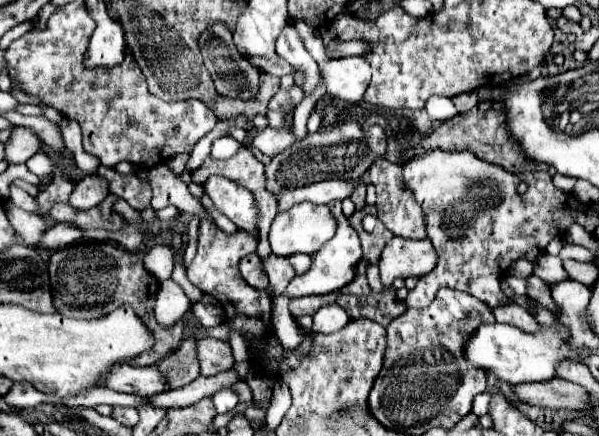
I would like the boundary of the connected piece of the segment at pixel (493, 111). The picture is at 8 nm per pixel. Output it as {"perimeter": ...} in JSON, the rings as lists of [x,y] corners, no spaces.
{"perimeter":[[[494,100],[480,102],[472,110],[442,122],[428,138],[422,140],[420,146],[416,146],[416,154],[436,150],[436,148],[440,148],[440,150],[470,150],[478,158],[482,158],[482,160],[486,160],[490,164],[504,166],[510,172],[520,170],[522,166],[530,164],[530,160],[522,156],[516,142],[508,136],[508,132],[504,128],[504,120],[506,120],[506,116],[504,116],[504,110],[502,110],[502,106],[498,102],[494,102]]]}

